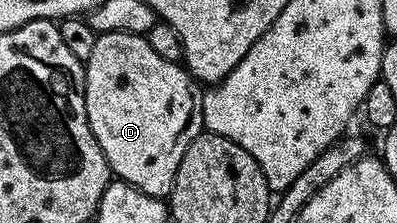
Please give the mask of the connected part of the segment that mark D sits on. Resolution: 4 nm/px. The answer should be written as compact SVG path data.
M100 33L97 43L93 43L93 55L89 55L89 59L85 62L85 68L87 71L85 111L89 119L89 127L105 155L107 166L110 167L112 174L118 180L127 181L133 187L145 191L145 195L160 199L170 198L171 188L177 175L177 167L181 167L181 155L185 155L189 143L193 143L193 139L197 139L200 133L204 132L203 93L200 82L196 81L180 62L161 59L161 55L157 55L157 51L153 51L153 47L149 47L146 36L137 33Z

